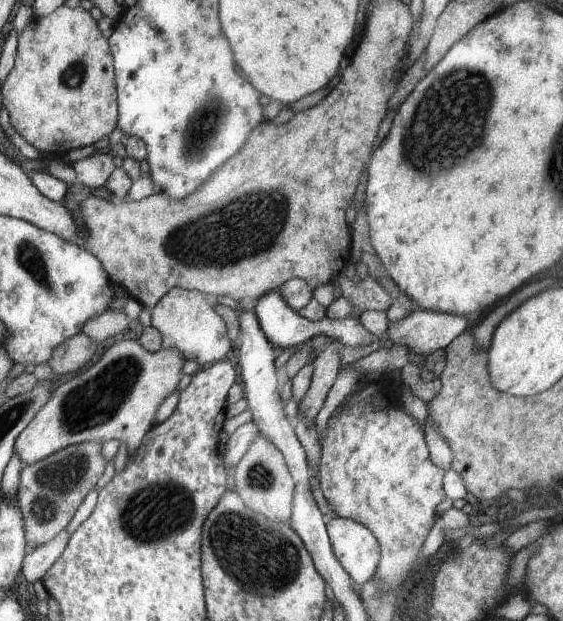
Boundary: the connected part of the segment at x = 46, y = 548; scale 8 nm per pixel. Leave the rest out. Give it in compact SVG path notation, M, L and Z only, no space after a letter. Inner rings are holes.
M66 529L61 530L52 540L37 546L35 549L28 550L21 570L25 582L42 581L46 571L66 548L69 536Z

